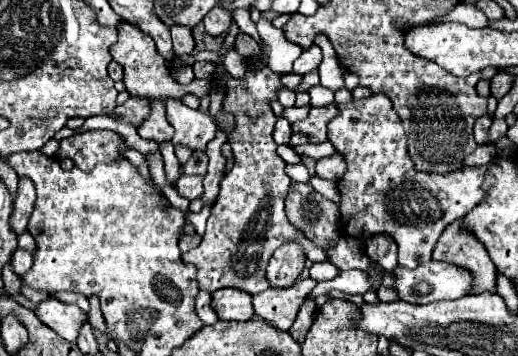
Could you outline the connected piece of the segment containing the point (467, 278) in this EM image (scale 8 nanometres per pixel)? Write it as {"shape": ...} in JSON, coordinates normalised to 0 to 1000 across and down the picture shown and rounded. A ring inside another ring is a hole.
{"shape":[[[828,736],[801,758],[766,747],[770,837],[793,854],[828,854],[840,843],[882,843],[902,831],[913,798],[913,770],[867,736]]]}

